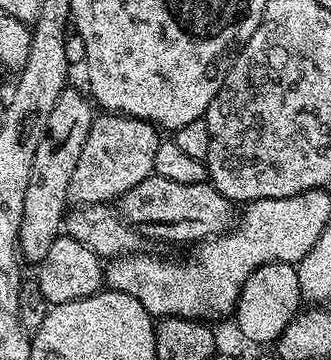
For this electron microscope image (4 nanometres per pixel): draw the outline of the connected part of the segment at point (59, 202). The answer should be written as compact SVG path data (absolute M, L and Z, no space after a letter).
M75 87L66 88L62 95L58 95L58 103L54 103L54 111L50 111L50 119L46 119L42 143L38 143L38 151L34 151L30 183L26 186L26 199L22 202L22 221L18 227L18 243L25 262L42 261L49 254L56 237L61 236L62 218L70 205L70 179L74 179L74 167L78 167L82 143L86 143L94 116L93 102L85 94L84 97Z

